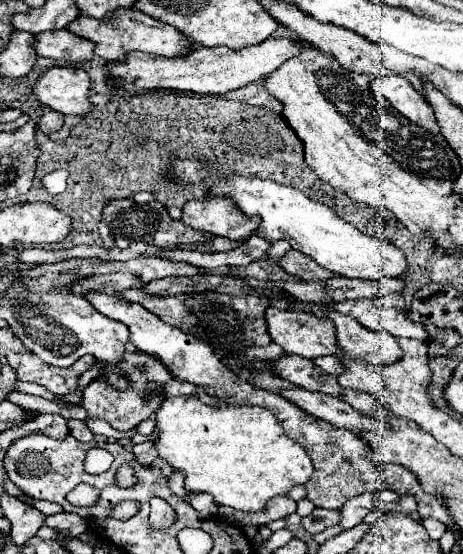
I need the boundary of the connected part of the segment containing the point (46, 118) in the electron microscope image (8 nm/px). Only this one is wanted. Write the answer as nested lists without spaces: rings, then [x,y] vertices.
[[[46,108],[40,122],[38,122],[38,128],[40,128],[40,132],[44,132],[48,136],[52,132],[58,132],[62,128],[62,124],[64,124],[64,116],[52,112],[50,108]]]

